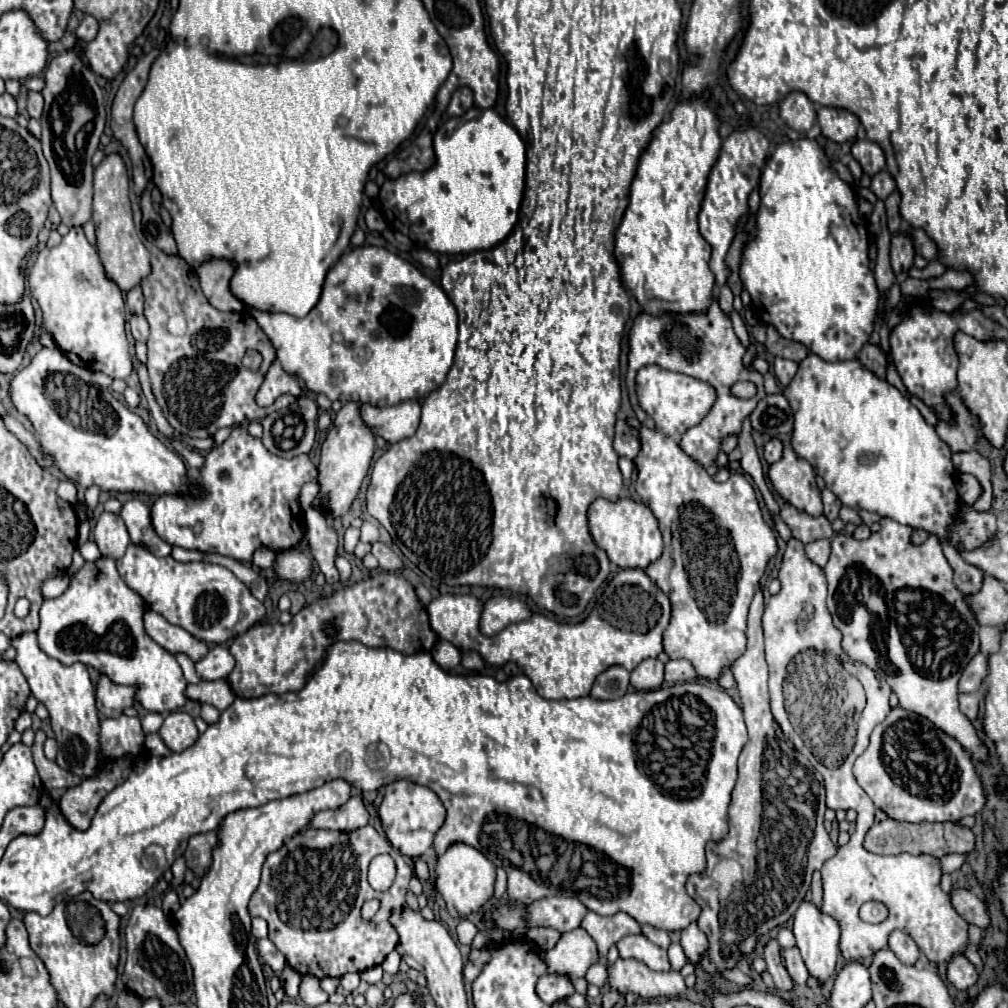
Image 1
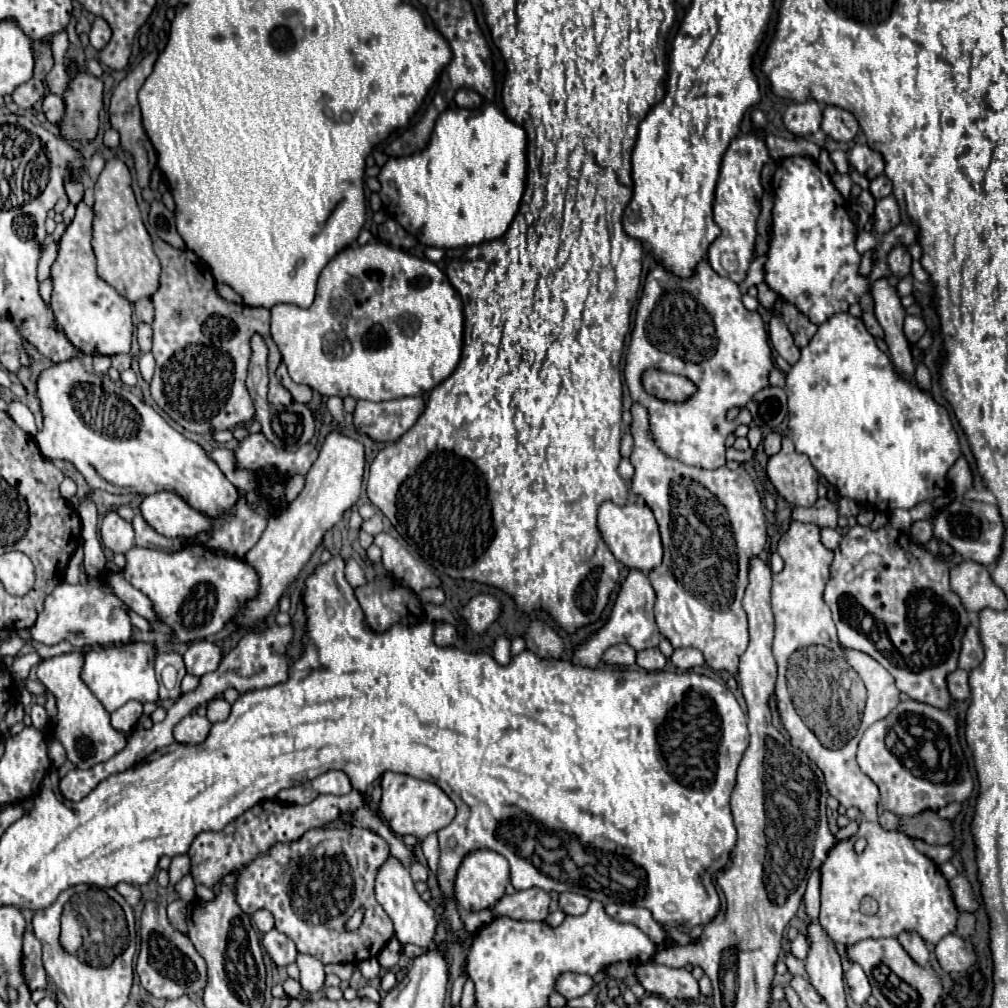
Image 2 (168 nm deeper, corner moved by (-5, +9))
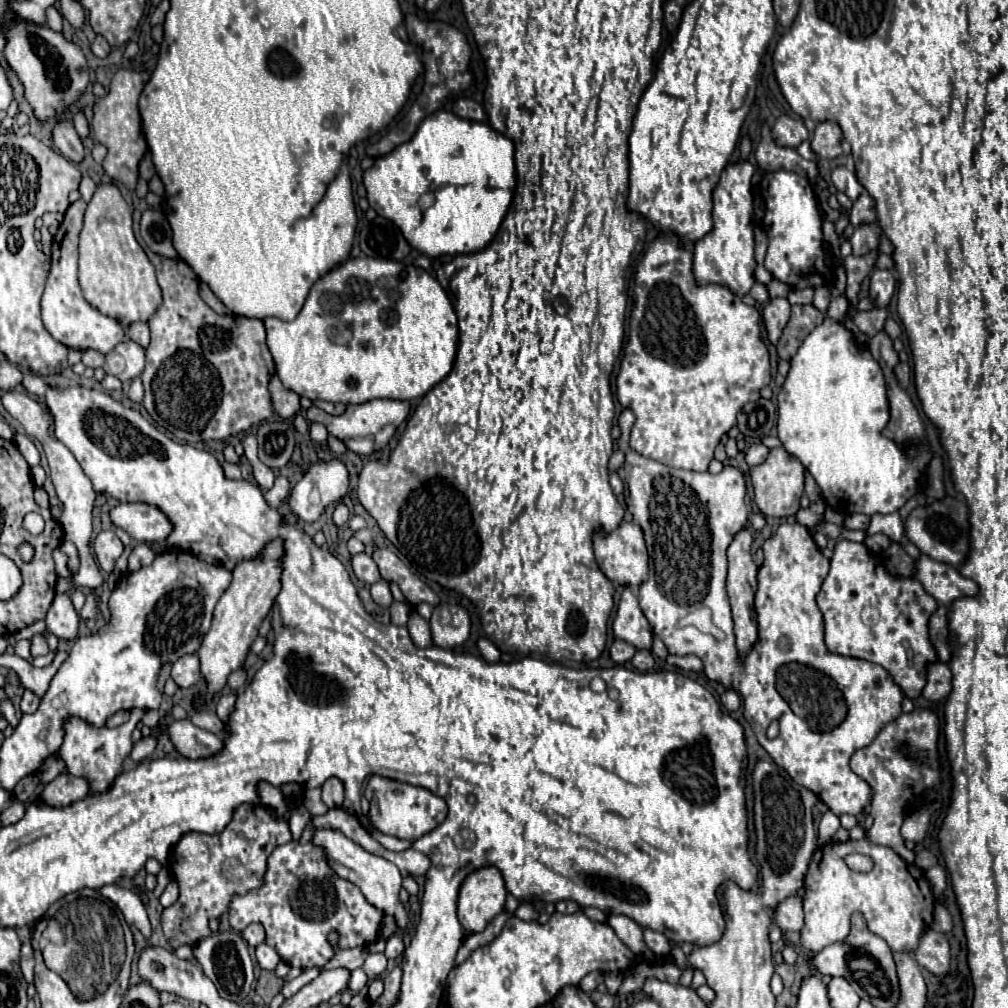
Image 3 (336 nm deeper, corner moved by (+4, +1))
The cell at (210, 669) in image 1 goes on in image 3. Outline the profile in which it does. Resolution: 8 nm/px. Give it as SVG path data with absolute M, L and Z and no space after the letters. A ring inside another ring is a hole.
M184 655L172 663L172 679L178 683L178 687L192 687L200 681L200 677L198 655Z

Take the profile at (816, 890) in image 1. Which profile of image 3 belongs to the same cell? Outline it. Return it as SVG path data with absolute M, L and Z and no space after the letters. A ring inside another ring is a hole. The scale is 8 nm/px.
M790 895L786 901L782 901L776 907L774 923L782 931L800 931L804 927L804 909L802 909L802 897Z

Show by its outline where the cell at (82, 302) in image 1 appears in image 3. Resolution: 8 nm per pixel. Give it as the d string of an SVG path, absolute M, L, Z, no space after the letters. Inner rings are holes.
M82 199L72 203L64 215L64 221L62 221L58 233L54 235L52 267L50 267L46 289L42 295L42 321L44 321L44 327L48 329L48 333L58 343L66 345L68 349L78 349L78 351L94 349L94 351L100 351L106 355L106 353L110 353L110 349L114 349L118 343L124 341L124 329L112 317L98 313L98 309L94 309L82 297L82 289L78 283L78 233L82 229L84 209L86 209L86 203Z

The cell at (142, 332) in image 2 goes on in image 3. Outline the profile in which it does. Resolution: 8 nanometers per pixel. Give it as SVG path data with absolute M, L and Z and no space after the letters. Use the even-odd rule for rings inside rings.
M132 339L118 343L110 353L106 353L104 361L106 375L114 375L120 381L128 381L140 375L142 369L144 369L144 349Z

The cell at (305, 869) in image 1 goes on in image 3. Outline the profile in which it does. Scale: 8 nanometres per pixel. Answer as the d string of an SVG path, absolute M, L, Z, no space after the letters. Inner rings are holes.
M298 841L274 849L268 857L262 885L246 895L236 893L230 901L228 917L236 931L242 931L256 921L262 923L266 929L266 943L272 945L290 967L302 969L320 967L334 957L336 951L326 939L328 931L336 929L340 933L338 949L354 949L376 941L382 923L380 911L364 899L362 891L332 871L322 847L314 843L302 845ZM298 877L302 877L302 881L298 881ZM330 883L334 889L330 889Z

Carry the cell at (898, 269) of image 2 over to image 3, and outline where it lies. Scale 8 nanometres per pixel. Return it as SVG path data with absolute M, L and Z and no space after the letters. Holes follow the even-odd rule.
M874 269L870 277L870 297L876 299L876 307L886 307L894 295L896 279L888 269Z

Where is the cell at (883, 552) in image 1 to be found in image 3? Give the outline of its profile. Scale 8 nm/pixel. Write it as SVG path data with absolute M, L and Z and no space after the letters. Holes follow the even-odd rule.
M840 539L834 547L830 573L822 583L820 595L816 595L816 603L824 617L824 641L830 653L878 663L892 675L894 683L908 699L916 699L922 695L922 685L926 685L926 669L928 665L938 661L928 633L928 619L938 609L938 603L924 591L922 583L916 577L890 575L884 567L884 561L874 555L864 543Z

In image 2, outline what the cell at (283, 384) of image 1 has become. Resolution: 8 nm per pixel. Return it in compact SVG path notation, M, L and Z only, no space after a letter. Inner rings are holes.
M285 363L279 365L279 369L277 369L277 377L279 377L281 385L293 395L293 399L295 399L297 403L309 403L309 401L311 401L311 387L295 383L295 381L289 377L289 373L287 373Z

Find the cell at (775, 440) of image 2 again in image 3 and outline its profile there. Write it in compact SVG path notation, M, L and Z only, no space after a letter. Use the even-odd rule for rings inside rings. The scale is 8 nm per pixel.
M754 443L754 445L750 445L748 451L746 451L746 463L748 463L750 467L760 465L760 463L768 457L768 451L770 451L770 449L768 449L764 443Z

